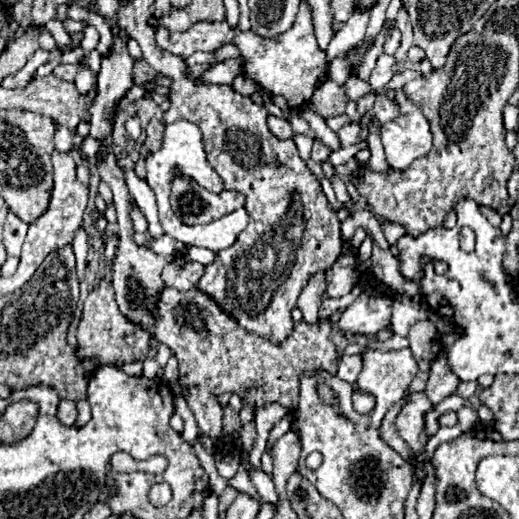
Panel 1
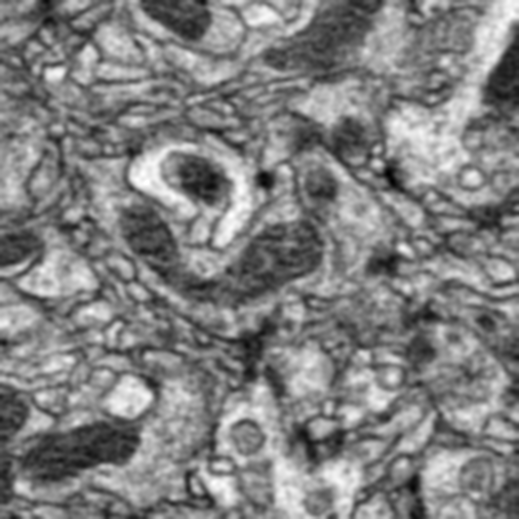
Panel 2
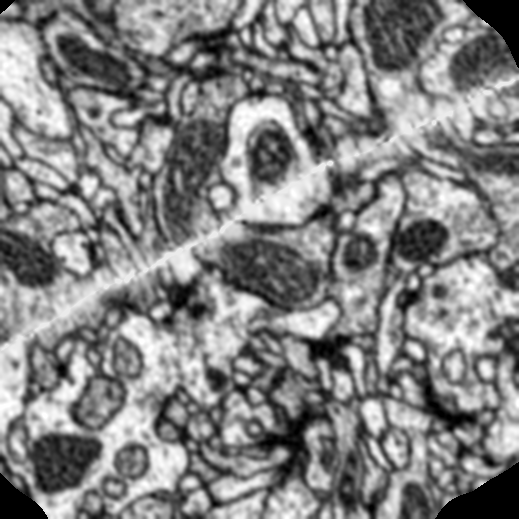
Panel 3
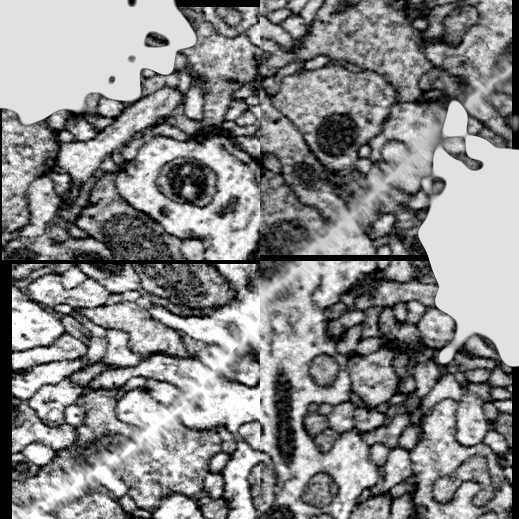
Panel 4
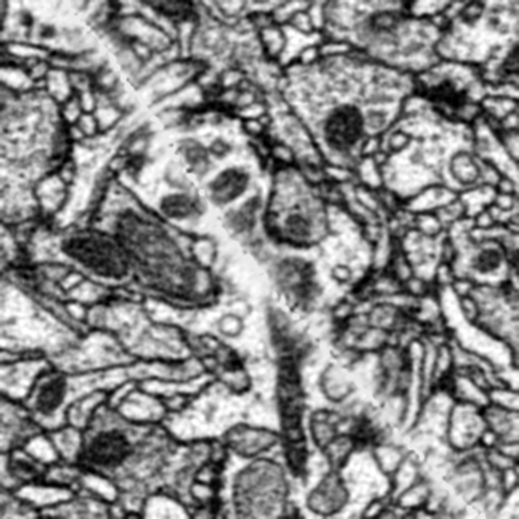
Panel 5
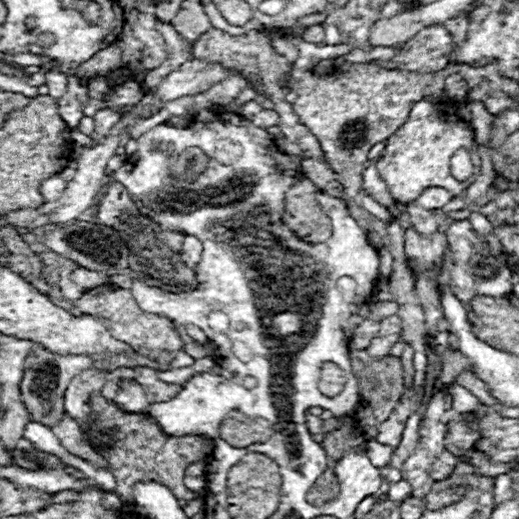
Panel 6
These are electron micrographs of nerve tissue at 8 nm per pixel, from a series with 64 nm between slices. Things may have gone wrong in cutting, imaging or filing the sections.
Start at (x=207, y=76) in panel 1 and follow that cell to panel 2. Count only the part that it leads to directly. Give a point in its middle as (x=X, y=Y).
(x=75, y=215)

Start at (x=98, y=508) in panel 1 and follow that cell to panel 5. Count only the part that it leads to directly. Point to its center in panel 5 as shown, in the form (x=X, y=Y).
(x=497, y=107)

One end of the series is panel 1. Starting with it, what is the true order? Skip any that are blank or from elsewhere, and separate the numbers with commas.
1, 2, 3, 4, 5, 6

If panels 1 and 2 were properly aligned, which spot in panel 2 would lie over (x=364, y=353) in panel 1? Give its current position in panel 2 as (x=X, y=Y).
(x=344, y=373)

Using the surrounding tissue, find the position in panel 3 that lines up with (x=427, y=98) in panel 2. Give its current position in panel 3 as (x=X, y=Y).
(x=502, y=271)

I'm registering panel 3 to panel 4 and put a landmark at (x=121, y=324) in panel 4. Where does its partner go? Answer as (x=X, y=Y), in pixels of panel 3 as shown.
(x=115, y=186)

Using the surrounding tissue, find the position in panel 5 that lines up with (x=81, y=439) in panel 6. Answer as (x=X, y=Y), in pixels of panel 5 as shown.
(x=83, y=450)

